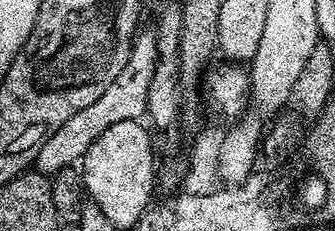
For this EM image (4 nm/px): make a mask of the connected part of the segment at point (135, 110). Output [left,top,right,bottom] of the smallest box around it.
[32,40,159,175]

